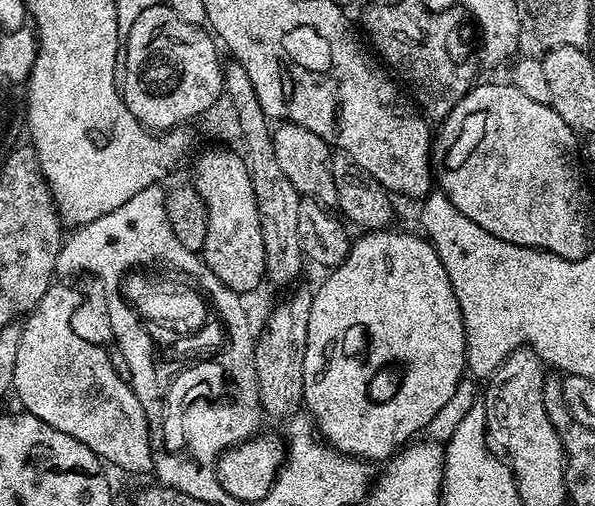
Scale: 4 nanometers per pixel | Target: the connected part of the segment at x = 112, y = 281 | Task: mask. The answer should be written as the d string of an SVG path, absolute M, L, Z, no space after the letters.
M162 186L145 188L140 190L140 194L128 198L128 202L124 202L124 206L116 206L116 210L112 210L108 214L100 214L100 218L96 218L92 222L75 227L74 232L65 237L62 242L62 249L56 258L56 269L66 272L95 272L100 279L100 287L106 291L106 301L108 302L108 318L114 327L113 343L124 354L124 359L130 367L130 386L137 388L139 391L151 391L154 384L154 367L153 362L146 362L142 366L138 366L138 324L143 320L141 316L126 302L120 289L123 287L123 279L131 270L137 269L138 256L162 256L162 266L179 268L180 271L188 274L191 281L198 282L203 287L203 293L210 296L212 302L216 302L216 308L219 310L219 321L225 324L232 324L234 329L243 333L245 331L245 323L249 320L248 312L242 305L243 297L239 293L233 292L228 286L224 286L224 282L220 282L216 278L216 274L212 274L212 270L208 270L208 266L203 262L201 255L197 252L189 252L186 247L181 244L176 234L172 234L172 226L168 222L168 214L166 213L166 193L167 189Z

